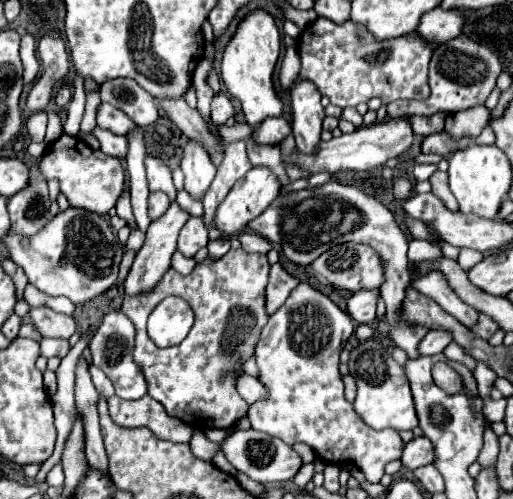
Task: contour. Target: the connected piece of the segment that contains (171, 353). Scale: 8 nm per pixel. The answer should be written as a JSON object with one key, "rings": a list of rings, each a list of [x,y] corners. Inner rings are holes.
{"rings":[[[238,248],[228,250],[216,260],[206,258],[196,264],[188,276],[170,268],[164,280],[146,296],[124,296],[122,312],[136,326],[134,362],[148,382],[148,396],[158,400],[170,416],[180,418],[196,430],[230,428],[246,416],[248,404],[234,388],[234,372],[240,370],[246,356],[244,342],[252,342],[254,346],[262,326],[268,322],[264,312],[268,272],[270,264],[264,254],[248,254]],[[166,296],[184,298],[192,306],[196,320],[184,342],[170,348],[158,348],[146,332],[146,320],[154,306]]]}

